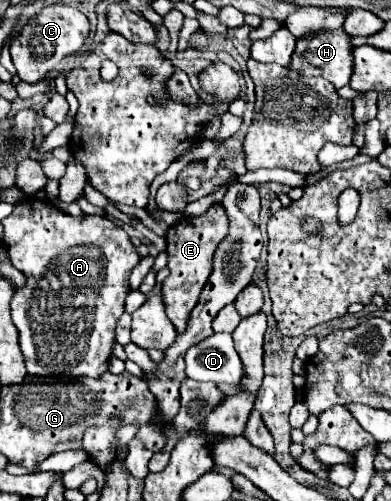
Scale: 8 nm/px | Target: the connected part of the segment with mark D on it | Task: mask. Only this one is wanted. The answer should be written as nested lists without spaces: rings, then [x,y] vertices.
[[[211,334],[189,348],[185,362],[187,378],[197,382],[239,384],[243,378],[243,362],[239,362],[231,334]]]

